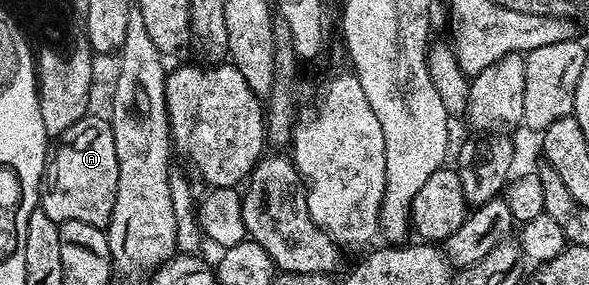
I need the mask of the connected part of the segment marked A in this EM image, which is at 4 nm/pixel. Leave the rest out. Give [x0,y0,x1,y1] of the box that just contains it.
[39,113,119,228]

